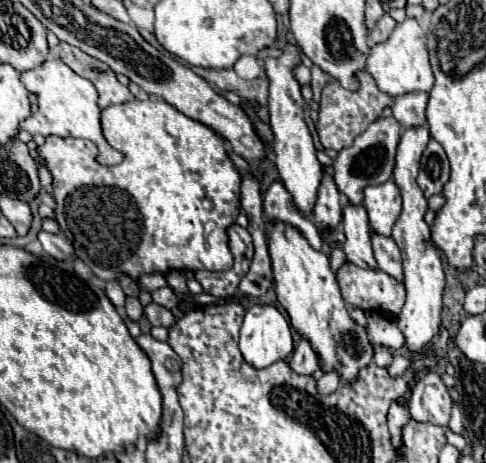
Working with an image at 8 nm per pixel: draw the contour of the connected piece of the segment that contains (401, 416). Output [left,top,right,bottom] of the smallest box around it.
[388,405,410,447]

